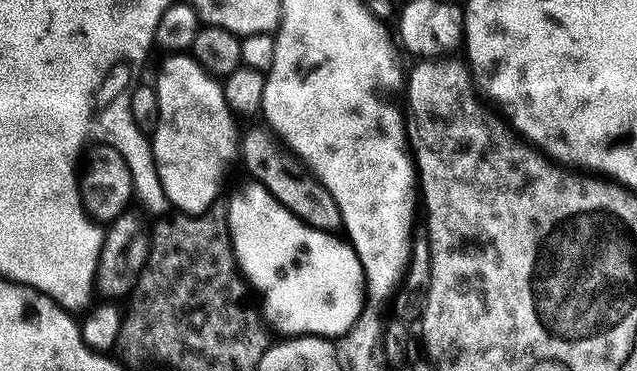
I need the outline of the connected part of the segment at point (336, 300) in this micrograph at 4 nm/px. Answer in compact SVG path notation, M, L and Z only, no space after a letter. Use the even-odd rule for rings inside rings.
M246 180L246 183L235 192L231 198L228 198L226 208L226 219L230 225L230 239L234 245L234 258L238 261L238 269L245 281L249 283L255 291L262 293L261 307L264 309L264 316L275 331L279 330L282 336L301 336L303 334L317 334L319 338L337 339L349 332L352 327L357 324L358 317L361 314L363 302L366 299L366 291L368 289L367 275L362 272L362 265L356 256L353 246L349 241L343 240L337 233L317 230L309 226L307 222L301 222L299 218L292 212L288 212L288 208L284 208L284 204L280 204L273 196L272 192L268 192L268 188L264 188L260 183L253 180Z

